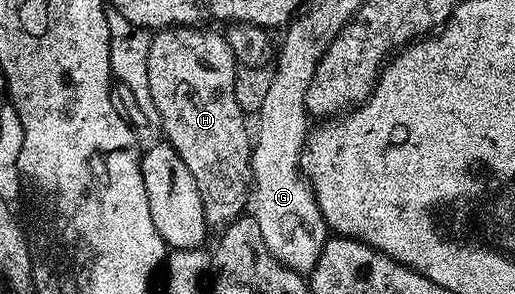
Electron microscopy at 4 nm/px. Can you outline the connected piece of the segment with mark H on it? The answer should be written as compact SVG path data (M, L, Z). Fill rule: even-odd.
M174 26L172 28L167 28L161 31L158 31L156 35L154 35L150 42L150 53L147 57L147 73L148 73L148 85L151 88L151 97L152 101L155 104L155 107L159 114L161 115L159 121L159 128L162 128L165 131L164 139L167 143L175 149L175 151L179 154L179 158L183 158L183 162L187 162L187 170L191 170L191 174L195 174L195 182L199 186L199 194L203 198L203 206L205 207L205 221L211 226L217 226L217 224L221 224L220 226L228 226L233 223L234 220L237 219L238 216L242 215L246 211L247 201L251 196L251 189L253 186L253 171L251 170L251 166L249 165L249 153L251 151L251 128L245 125L245 120L247 120L246 113L241 111L241 107L239 106L239 102L235 102L235 78L237 77L237 69L239 67L236 58L232 54L231 46L228 45L226 37L222 35L221 32L205 32L209 30L202 30L197 26Z

